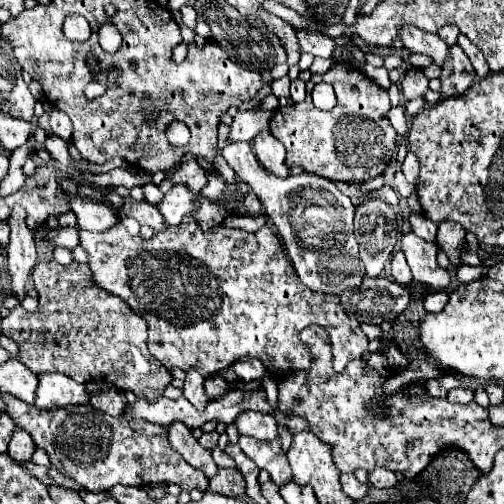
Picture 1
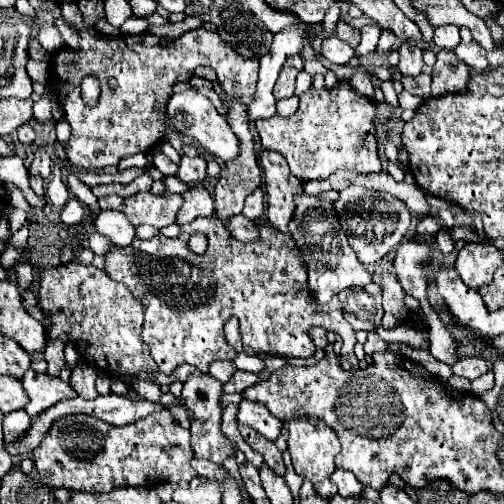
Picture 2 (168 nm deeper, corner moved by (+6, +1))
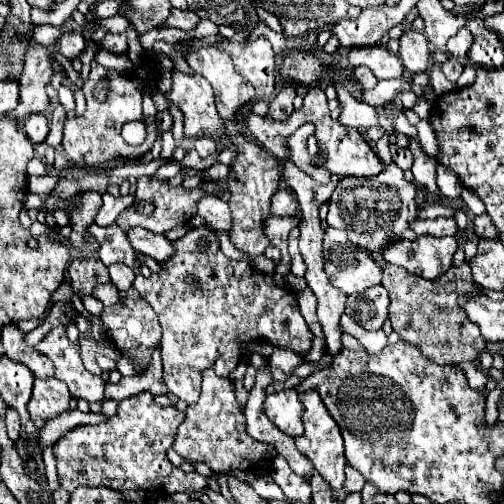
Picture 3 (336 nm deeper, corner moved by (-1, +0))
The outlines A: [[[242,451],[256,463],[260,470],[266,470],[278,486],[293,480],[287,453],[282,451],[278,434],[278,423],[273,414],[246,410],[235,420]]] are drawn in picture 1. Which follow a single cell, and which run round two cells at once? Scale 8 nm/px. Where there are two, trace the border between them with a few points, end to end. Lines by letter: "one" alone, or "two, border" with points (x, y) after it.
A: two, border (241, 436), (249, 435), (264, 441), (278, 438)

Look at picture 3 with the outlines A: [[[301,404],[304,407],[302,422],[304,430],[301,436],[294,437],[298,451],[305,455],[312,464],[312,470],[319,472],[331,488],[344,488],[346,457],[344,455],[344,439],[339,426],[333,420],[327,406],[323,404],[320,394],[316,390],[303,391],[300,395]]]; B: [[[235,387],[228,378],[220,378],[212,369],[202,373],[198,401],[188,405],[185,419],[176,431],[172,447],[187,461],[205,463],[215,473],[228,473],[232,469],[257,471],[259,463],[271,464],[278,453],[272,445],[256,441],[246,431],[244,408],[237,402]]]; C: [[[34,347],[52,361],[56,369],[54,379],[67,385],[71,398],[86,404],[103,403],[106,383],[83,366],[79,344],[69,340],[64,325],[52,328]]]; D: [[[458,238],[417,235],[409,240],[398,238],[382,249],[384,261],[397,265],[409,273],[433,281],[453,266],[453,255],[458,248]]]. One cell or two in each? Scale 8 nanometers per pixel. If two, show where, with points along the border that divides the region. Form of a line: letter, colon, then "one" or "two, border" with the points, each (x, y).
A: one
B: one
C: one
D: one

